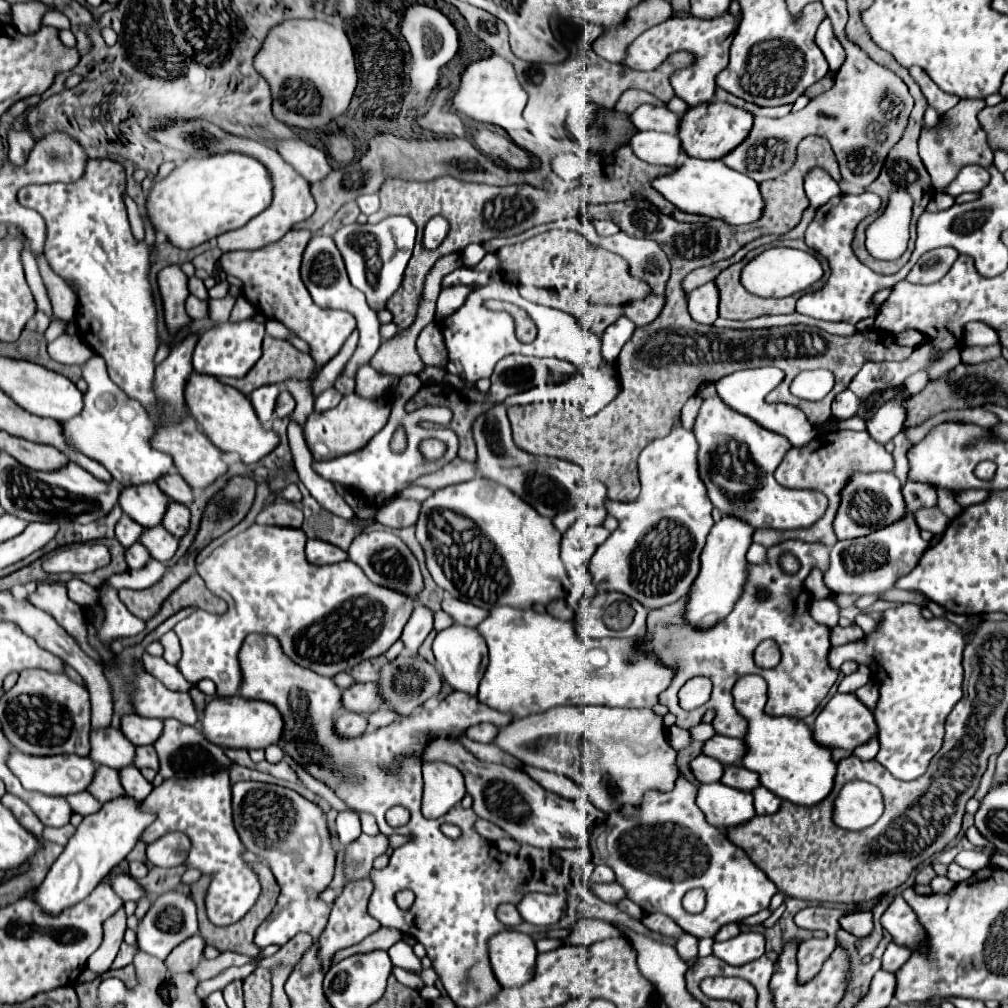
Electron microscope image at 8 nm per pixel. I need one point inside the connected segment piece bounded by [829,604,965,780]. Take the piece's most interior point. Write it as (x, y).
(917, 662)

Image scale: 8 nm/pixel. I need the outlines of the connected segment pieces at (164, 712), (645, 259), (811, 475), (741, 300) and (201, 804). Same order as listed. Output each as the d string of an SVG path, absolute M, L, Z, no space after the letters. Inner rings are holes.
M139 672L137 682L139 682L139 690L133 696L133 706L139 716L161 718L161 720L175 718L189 726L199 724L199 716L193 708L189 694L181 694L165 688L157 678L153 678L147 672Z
M581 220L581 234L583 234L587 240L591 240L593 244L601 244L603 248L607 248L607 250L611 250L611 252L623 256L623 258L629 262L631 274L643 278L643 280L653 288L653 294L643 302L643 308L645 308L645 310L643 310L643 312L645 312L645 314L643 314L643 322L645 322L645 324L653 322L653 320L661 314L661 308L665 306L665 284L667 284L669 272L671 272L671 264L669 264L669 258L665 256L665 250L663 250L655 240L649 240L649 238L633 238L633 236L629 236L629 234L625 234L625 232L617 232L615 236L609 236L609 238L599 238L599 236L595 234L595 228L593 228L587 220Z
M839 430L839 432L823 432L817 434L807 446L803 448L791 448L787 452L787 456L783 458L783 462L779 464L779 468L775 470L775 480L781 486L789 486L789 488L811 488L811 490L819 490L829 498L829 508L825 512L825 516L813 524L811 528L803 528L803 530L757 530L753 534L753 540L757 544L763 544L765 548L771 548L775 544L781 544L785 540L801 540L801 542L819 542L825 546L833 546L837 542L837 536L833 532L833 516L837 514L839 502L841 502L841 488L845 488L845 484L849 482L849 476L855 476L857 472L893 472L895 470L895 460L893 456L881 446L877 444L867 432L853 432L853 430Z
M743 258L741 262L729 266L715 278L715 284L719 288L719 298L721 298L719 316L731 320L749 320L763 314L791 314L795 310L797 296L757 298L741 286L739 274L745 262L747 260Z
M227 770L197 778L169 778L161 786L153 788L153 792L139 804L139 808L157 816L155 822L145 828L139 842L151 844L169 832L181 832L191 840L185 866L197 868L201 874L211 876L205 904L207 916L213 924L235 924L253 908L261 896L261 882L249 862L243 860L245 846L241 846L241 838L237 836L231 818L231 782Z

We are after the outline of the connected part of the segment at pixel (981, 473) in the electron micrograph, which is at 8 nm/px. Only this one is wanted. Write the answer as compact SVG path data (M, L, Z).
M984 461L978 464L975 468L975 474L982 480L990 480L993 478L996 471L996 466L990 462Z

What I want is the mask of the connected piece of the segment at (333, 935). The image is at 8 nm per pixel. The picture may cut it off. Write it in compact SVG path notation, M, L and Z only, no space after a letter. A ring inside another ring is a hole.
M353 880L353 882L345 884L341 896L335 900L329 922L327 922L327 928L321 934L321 938L317 940L319 956L323 960L323 972L327 970L325 962L329 962L329 956L333 956L341 948L359 944L363 938L367 938L369 934L373 934L373 932L377 932L381 928L381 924L377 924L377 920L371 918L369 912L367 912L367 902L369 902L371 892L373 892L373 882L371 880Z

